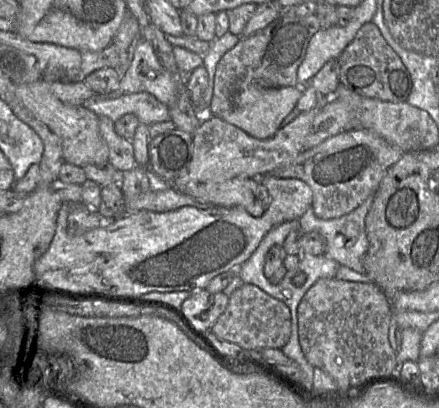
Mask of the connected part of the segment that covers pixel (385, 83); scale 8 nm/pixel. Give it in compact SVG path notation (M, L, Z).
M365 23L338 57L339 83L365 97L390 102L403 102L412 88L410 74L399 55L387 43L379 28Z

